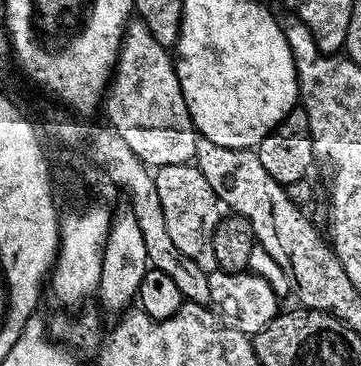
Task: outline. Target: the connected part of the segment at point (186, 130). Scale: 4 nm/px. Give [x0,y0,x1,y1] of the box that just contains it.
[104,20,199,167]

